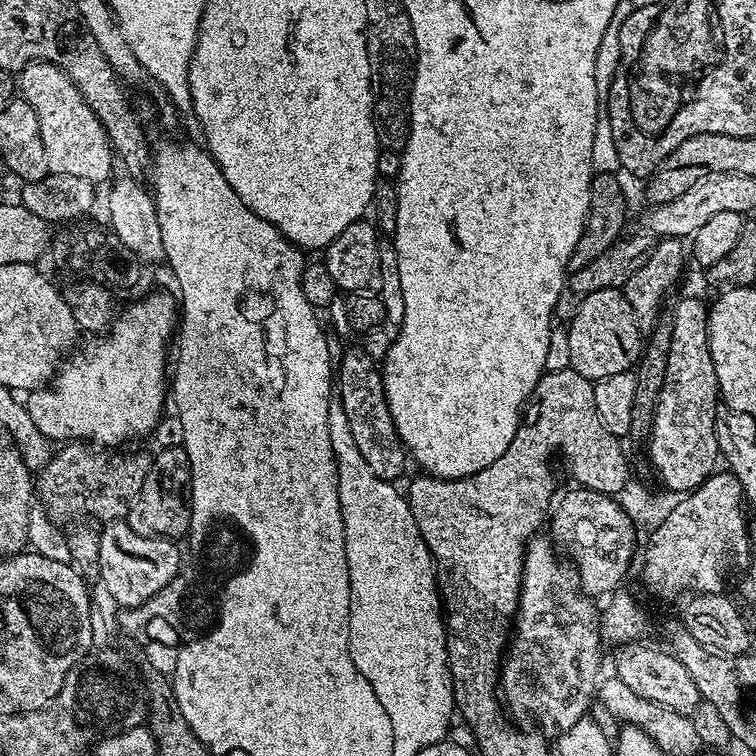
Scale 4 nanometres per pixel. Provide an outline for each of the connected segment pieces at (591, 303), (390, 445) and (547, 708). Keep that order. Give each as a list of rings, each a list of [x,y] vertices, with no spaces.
[[[619,288],[598,290],[584,297],[567,328],[567,363],[587,380],[595,382],[602,378],[610,378],[610,374],[627,372],[640,358],[642,351],[640,331],[642,328],[630,302]]]
[[[352,348],[343,353],[338,360],[338,371],[334,376],[334,386],[338,391],[338,402],[342,410],[346,410],[346,422],[350,422],[350,431],[354,437],[354,443],[358,445],[358,451],[366,466],[370,466],[371,472],[379,480],[389,482],[399,481],[404,467],[410,464],[410,457],[405,449],[404,443],[398,438],[398,432],[394,426],[394,420],[390,418],[390,406],[386,406],[386,394],[384,393],[384,378],[381,369],[360,348]]]
[[[537,534],[524,549],[524,579],[520,581],[520,607],[514,617],[514,635],[506,648],[506,659],[500,669],[498,681],[507,711],[517,716],[517,721],[529,716],[537,720],[544,730],[556,728],[557,733],[570,730],[574,722],[589,715],[588,707],[597,699],[600,674],[600,616],[593,597],[580,587],[580,575],[567,559],[562,558],[555,543],[547,535]]]

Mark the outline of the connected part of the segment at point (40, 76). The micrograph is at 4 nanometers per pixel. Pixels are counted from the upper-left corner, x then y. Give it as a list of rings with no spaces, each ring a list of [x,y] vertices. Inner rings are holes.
[[[33,60],[18,73],[18,96],[38,117],[49,173],[70,174],[94,185],[103,185],[103,180],[112,172],[112,164],[114,168],[114,153],[94,110],[86,106],[82,94],[78,94],[78,86],[70,82],[68,75],[45,60]]]

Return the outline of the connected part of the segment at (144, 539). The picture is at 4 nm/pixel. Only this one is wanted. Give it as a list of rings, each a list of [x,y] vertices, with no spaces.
[[[127,522],[105,524],[99,529],[100,549],[96,555],[100,564],[100,580],[108,591],[108,596],[121,609],[133,608],[154,598],[162,586],[166,586],[181,575],[180,552],[170,540],[160,540],[157,536],[143,536],[134,531]]]

